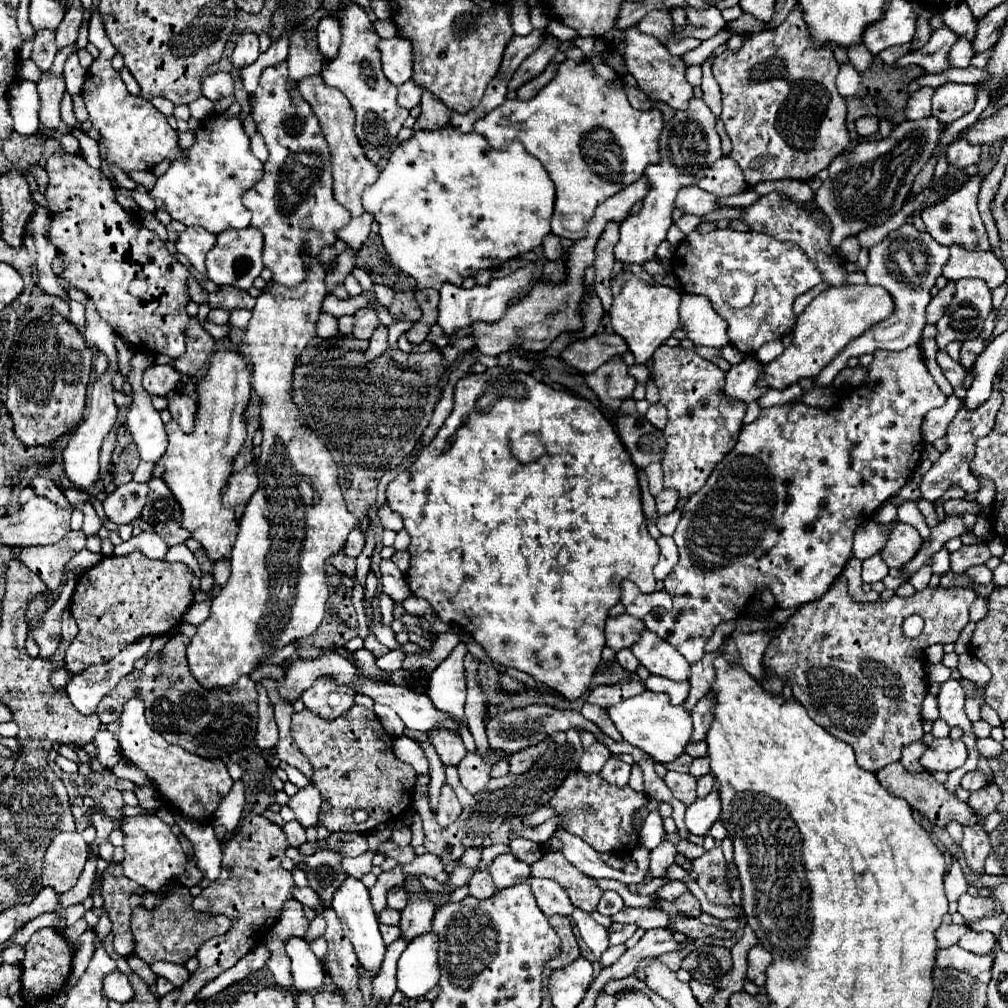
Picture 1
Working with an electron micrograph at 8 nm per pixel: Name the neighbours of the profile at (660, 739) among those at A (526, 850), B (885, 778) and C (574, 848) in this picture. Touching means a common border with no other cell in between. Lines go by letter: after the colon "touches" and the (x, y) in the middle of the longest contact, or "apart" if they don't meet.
A: apart
B: apart
C: apart

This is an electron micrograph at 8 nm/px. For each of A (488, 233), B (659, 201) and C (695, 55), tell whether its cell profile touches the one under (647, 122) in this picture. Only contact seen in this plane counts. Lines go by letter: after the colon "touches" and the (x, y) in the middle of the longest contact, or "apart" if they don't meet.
A: touches (531, 155)
B: touches (658, 151)
C: apart

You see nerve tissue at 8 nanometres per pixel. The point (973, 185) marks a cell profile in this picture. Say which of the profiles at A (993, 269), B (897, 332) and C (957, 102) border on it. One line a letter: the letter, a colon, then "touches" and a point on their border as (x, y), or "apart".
A: touches (969, 249)
B: touches (935, 239)
C: apart

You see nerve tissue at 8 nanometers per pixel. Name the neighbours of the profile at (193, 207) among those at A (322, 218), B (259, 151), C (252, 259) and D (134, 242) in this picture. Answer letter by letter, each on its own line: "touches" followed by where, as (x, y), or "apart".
A: touches (245, 191)
B: touches (253, 153)
C: touches (233, 229)
D: apart

